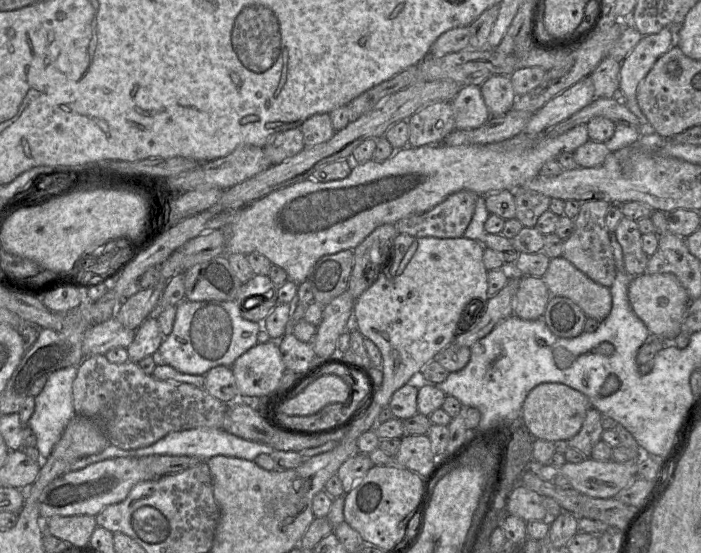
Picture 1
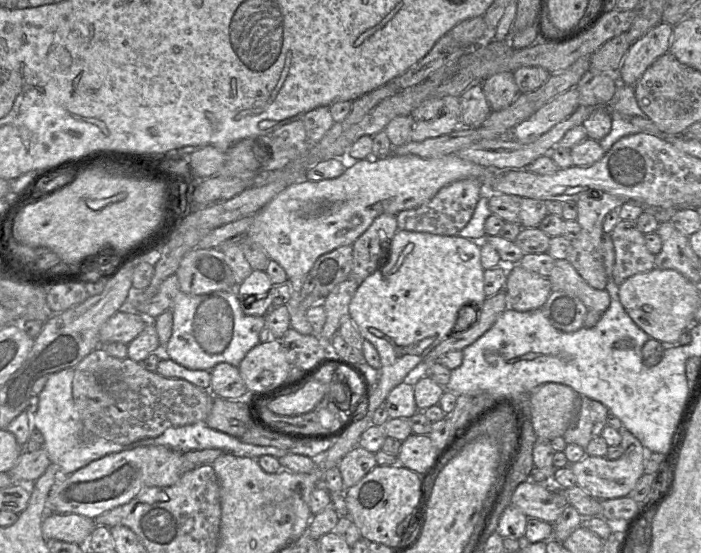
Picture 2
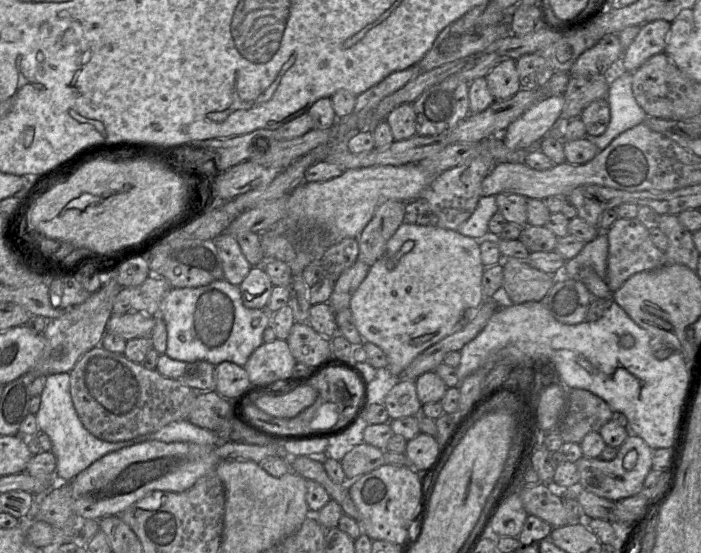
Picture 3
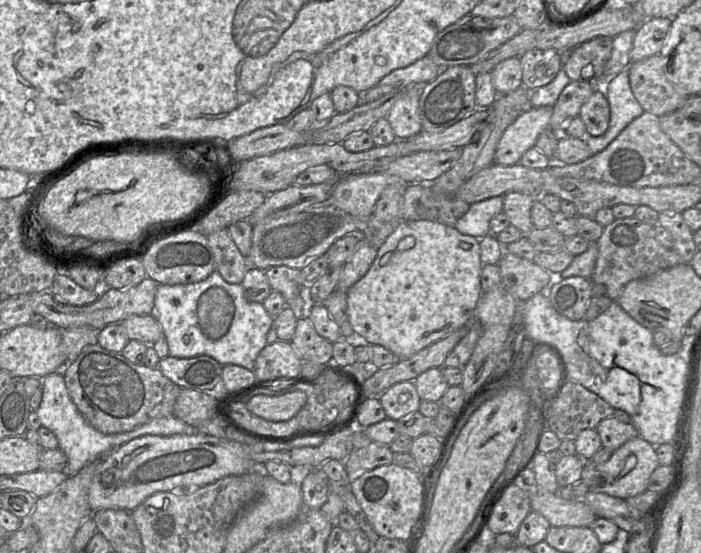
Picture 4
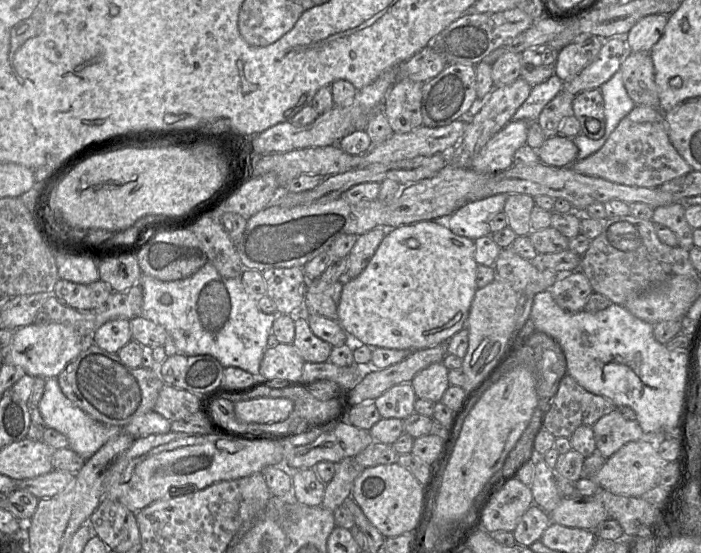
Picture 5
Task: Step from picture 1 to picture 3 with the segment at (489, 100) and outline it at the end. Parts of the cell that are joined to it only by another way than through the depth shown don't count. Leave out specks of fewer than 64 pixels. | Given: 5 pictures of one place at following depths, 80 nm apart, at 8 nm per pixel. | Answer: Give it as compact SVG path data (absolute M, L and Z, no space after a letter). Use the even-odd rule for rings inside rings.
M514 59L503 60L485 78L496 101L508 99L521 90L516 60Z

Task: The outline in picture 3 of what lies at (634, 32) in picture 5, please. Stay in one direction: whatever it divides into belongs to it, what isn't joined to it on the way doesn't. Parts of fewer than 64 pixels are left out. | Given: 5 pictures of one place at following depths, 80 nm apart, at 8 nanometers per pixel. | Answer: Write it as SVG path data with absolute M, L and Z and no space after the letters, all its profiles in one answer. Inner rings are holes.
M666 20L641 25L638 35L620 59L620 68L633 73L650 57L664 52L670 27L671 23Z

